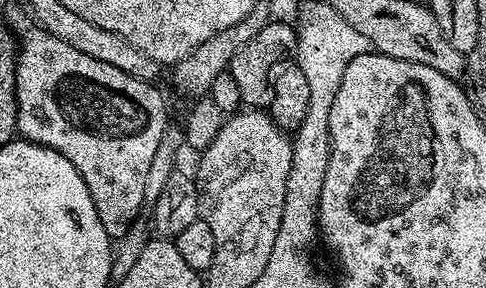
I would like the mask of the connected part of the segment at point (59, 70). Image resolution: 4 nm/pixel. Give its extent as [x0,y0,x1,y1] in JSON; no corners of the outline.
[16,25,168,241]

